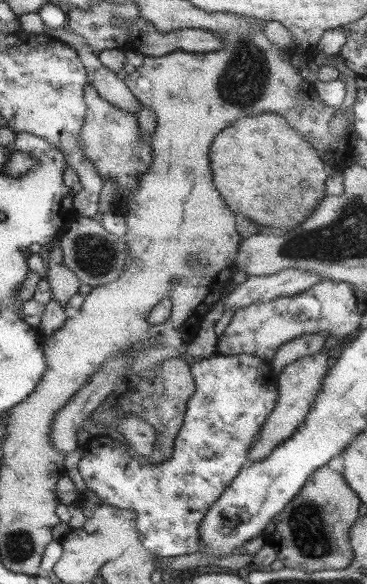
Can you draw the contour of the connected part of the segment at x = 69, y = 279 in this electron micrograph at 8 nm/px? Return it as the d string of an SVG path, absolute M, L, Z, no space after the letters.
M58 237L51 243L52 249L48 255L48 262L46 262L48 272L44 280L49 284L51 298L58 301L64 310L68 298L77 292L80 283L76 276L64 267Z

